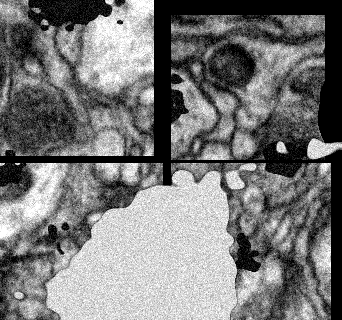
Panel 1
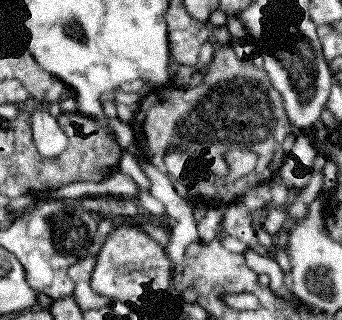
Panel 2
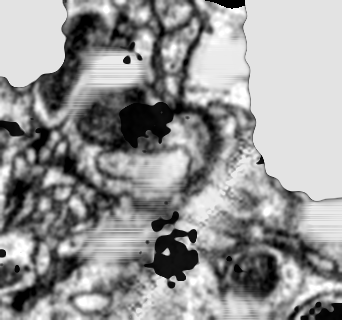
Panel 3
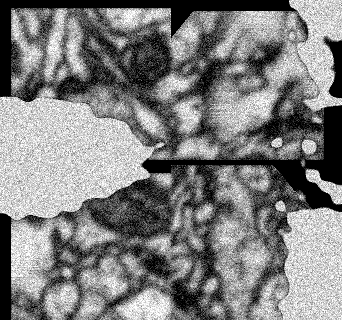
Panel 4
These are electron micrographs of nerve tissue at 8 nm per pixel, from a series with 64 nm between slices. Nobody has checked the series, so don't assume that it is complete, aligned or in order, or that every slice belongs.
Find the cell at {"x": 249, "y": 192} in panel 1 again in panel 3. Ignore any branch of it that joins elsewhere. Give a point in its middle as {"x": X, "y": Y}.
{"x": 123, "y": 207}

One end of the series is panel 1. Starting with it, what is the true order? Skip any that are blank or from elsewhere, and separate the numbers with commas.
1, 3, 2, 4

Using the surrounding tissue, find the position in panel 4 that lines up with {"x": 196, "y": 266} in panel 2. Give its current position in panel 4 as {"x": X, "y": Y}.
{"x": 240, "y": 266}

